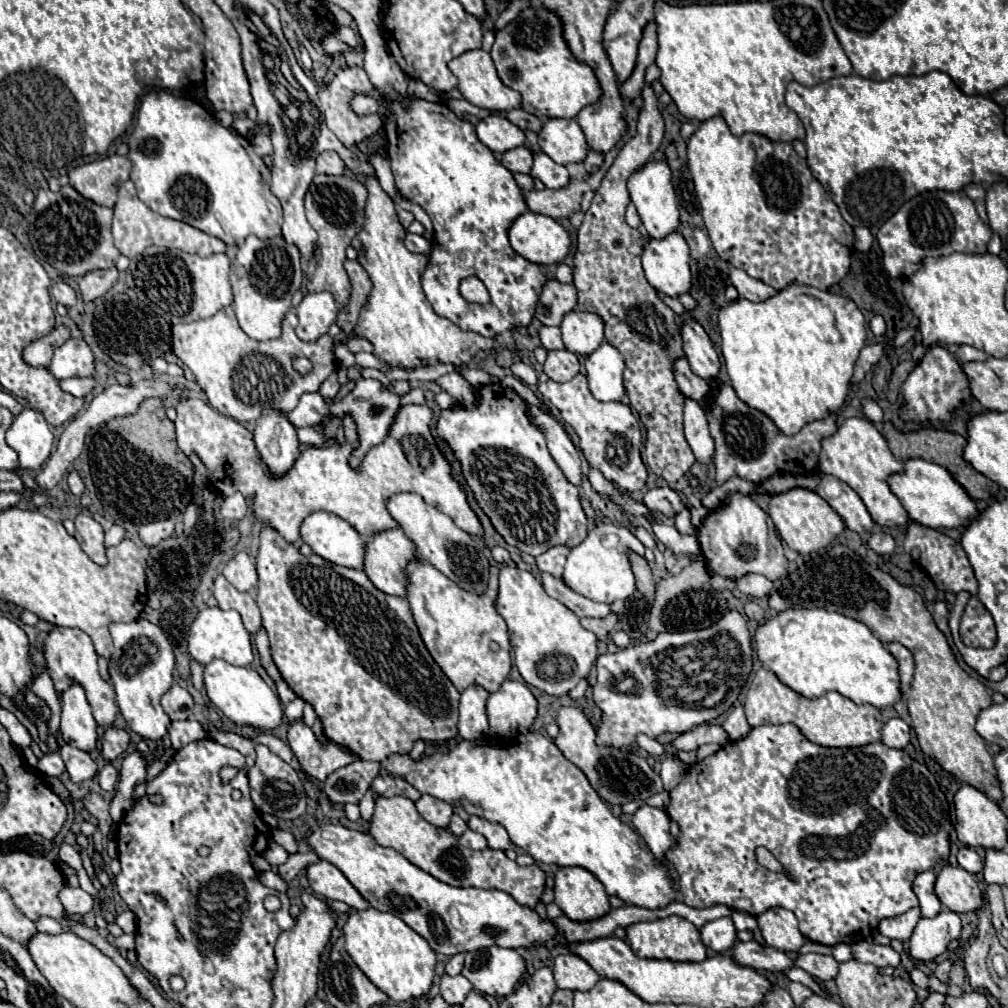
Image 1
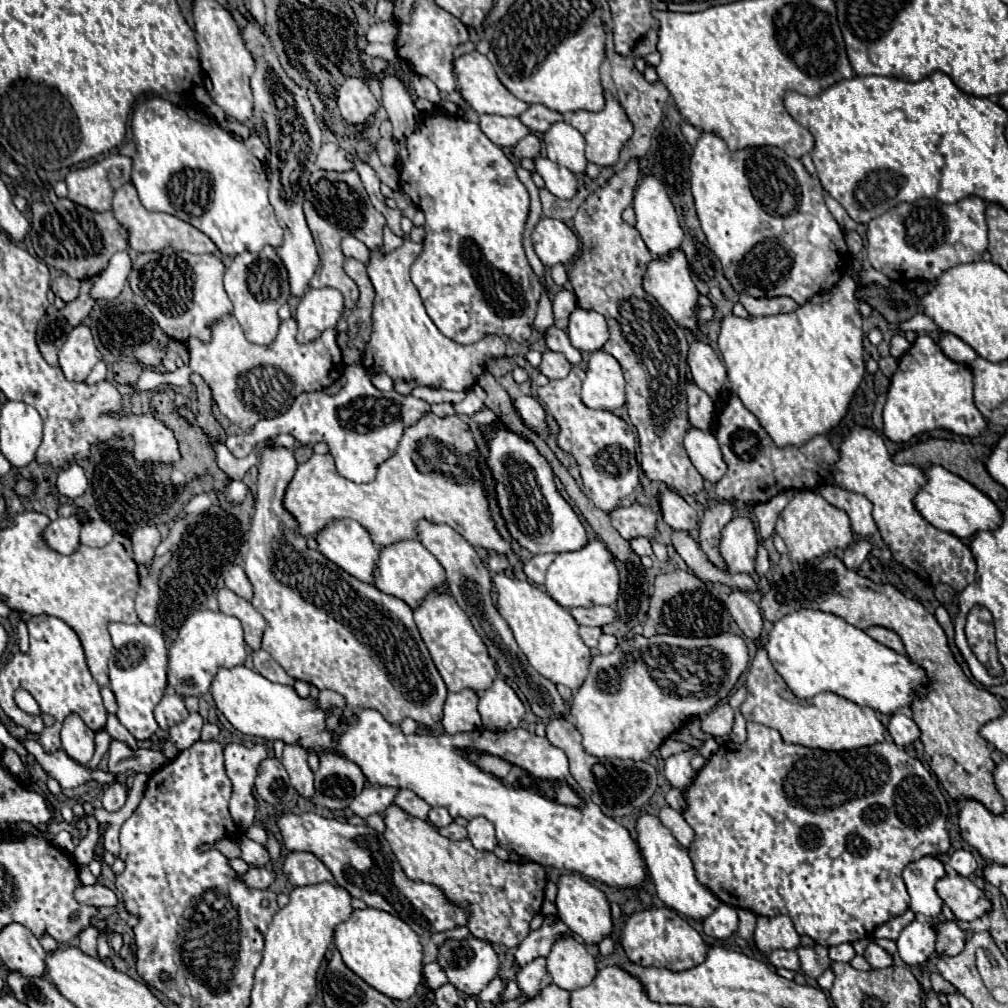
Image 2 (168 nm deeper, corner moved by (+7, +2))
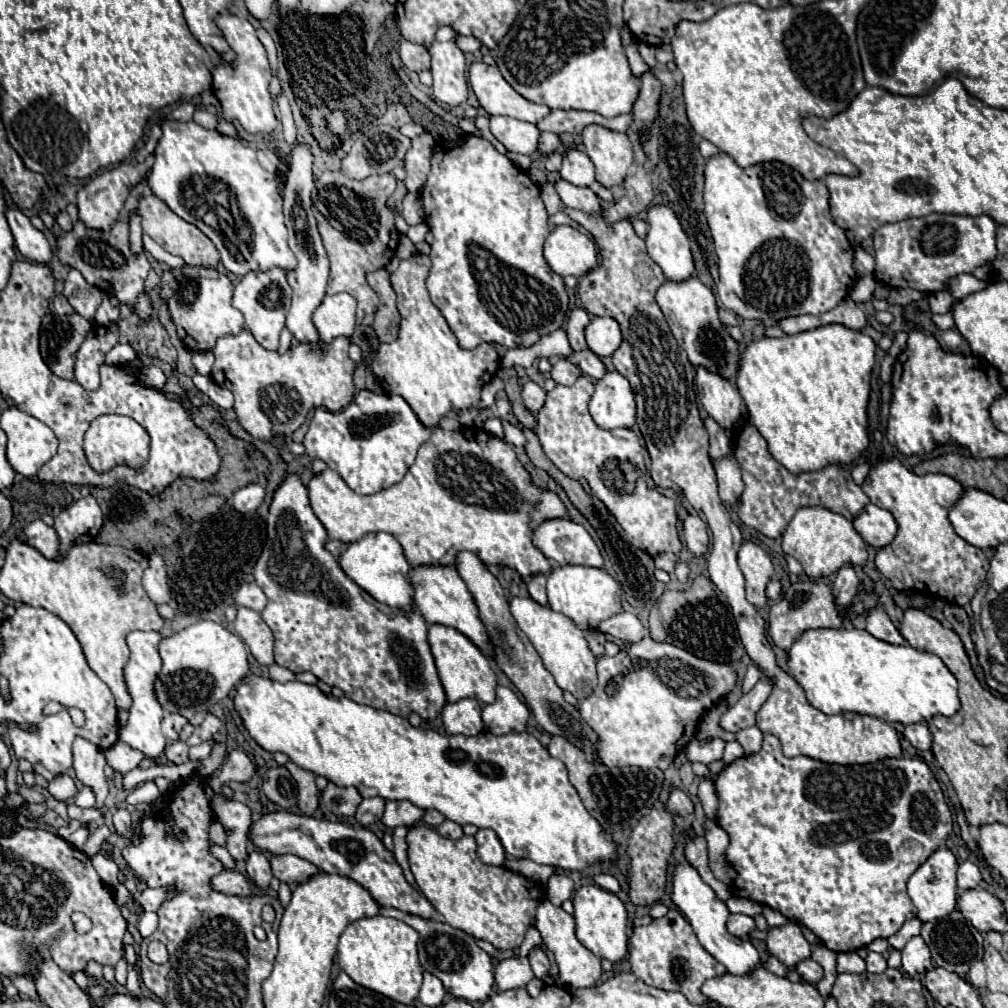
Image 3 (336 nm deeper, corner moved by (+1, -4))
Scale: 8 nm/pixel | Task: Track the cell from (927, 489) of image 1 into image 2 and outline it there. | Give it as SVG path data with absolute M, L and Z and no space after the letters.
M929 466L925 470L925 476L927 476L927 482L915 494L913 504L915 504L917 512L931 526L945 530L957 538L969 538L975 532L995 530L1001 524L999 508L985 494L981 494L975 486L971 486L967 480L951 474L943 466Z

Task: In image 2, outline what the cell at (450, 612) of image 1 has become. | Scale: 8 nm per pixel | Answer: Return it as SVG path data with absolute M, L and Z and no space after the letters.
M441 588L429 592L423 602L413 610L415 624L419 628L419 634L441 674L441 678L447 684L449 692L459 692L463 688L471 688L475 692L483 692L491 686L491 682L497 676L495 662L489 656L481 636L473 628L469 616L459 608L459 604L453 600L453 596Z

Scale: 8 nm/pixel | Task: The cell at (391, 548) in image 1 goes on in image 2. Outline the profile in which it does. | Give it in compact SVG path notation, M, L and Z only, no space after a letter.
M399 540L397 544L379 548L379 560L373 568L373 584L385 594L401 598L411 608L415 608L427 596L429 590L433 588L447 590L443 566L437 562L437 558L429 550L423 548L419 540Z

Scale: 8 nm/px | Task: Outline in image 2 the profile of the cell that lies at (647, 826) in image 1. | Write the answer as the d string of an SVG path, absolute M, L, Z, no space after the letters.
M641 814L637 818L635 830L637 830L637 842L639 842L639 848L641 848L643 858L647 862L649 874L657 886L657 896L669 908L673 908L673 910L677 910L677 912L681 912L693 920L701 922L705 916L709 916L721 904L721 900L717 900L715 894L711 894L705 886L701 886L697 882L687 850L683 850L683 846L675 840L671 830L665 828L661 824L661 820L653 814Z

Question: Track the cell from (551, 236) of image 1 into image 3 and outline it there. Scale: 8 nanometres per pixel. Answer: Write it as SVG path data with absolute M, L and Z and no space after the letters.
M557 226L545 240L545 260L559 276L583 276L597 266L597 246L575 228Z

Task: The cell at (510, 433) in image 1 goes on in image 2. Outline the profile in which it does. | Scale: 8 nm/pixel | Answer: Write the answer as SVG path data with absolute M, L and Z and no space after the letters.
M503 424L479 426L479 430L487 444L487 468L493 478L497 504L511 538L531 554L559 554L583 548L587 544L585 528L573 508L557 492L553 470L537 452L535 444Z

